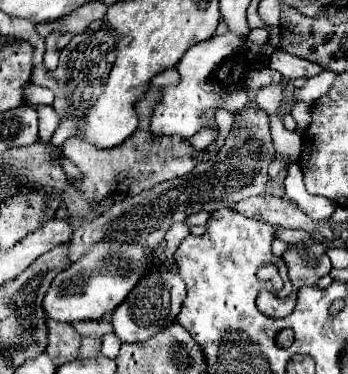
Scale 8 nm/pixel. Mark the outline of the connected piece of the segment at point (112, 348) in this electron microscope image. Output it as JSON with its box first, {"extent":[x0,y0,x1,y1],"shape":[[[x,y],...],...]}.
{"extent":[101,334,121,358],"shape":[[[107,334],[107,336],[103,336],[101,354],[105,354],[107,358],[115,358],[119,352],[119,346],[121,346],[121,340],[115,338],[115,334]]]}

